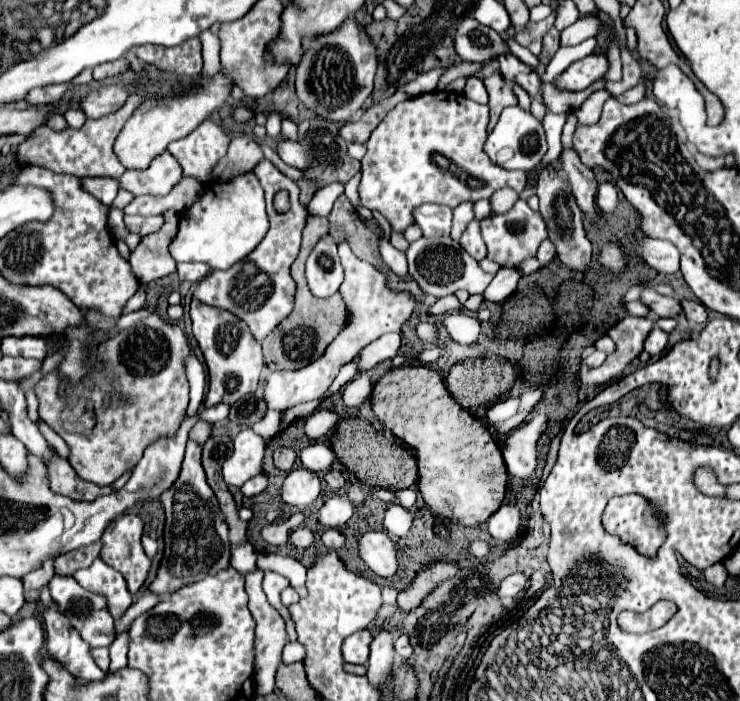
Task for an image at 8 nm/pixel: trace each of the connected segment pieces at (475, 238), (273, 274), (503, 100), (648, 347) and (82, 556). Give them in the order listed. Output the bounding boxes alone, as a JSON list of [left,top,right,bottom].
[[460,220,486,262],[196,160,306,342],[484,74,518,132],[644,326,668,356],[56,542,100,574]]

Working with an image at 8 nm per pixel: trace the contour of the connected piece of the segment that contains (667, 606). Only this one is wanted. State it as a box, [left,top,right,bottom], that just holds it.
[618,602,676,632]

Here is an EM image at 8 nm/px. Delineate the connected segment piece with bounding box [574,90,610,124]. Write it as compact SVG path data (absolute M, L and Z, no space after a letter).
M608 90L594 92L574 114L578 116L578 124L596 124L602 114L602 104L610 98Z

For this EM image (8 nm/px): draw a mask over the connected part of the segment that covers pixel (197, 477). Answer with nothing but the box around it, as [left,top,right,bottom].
[148,440,230,598]

